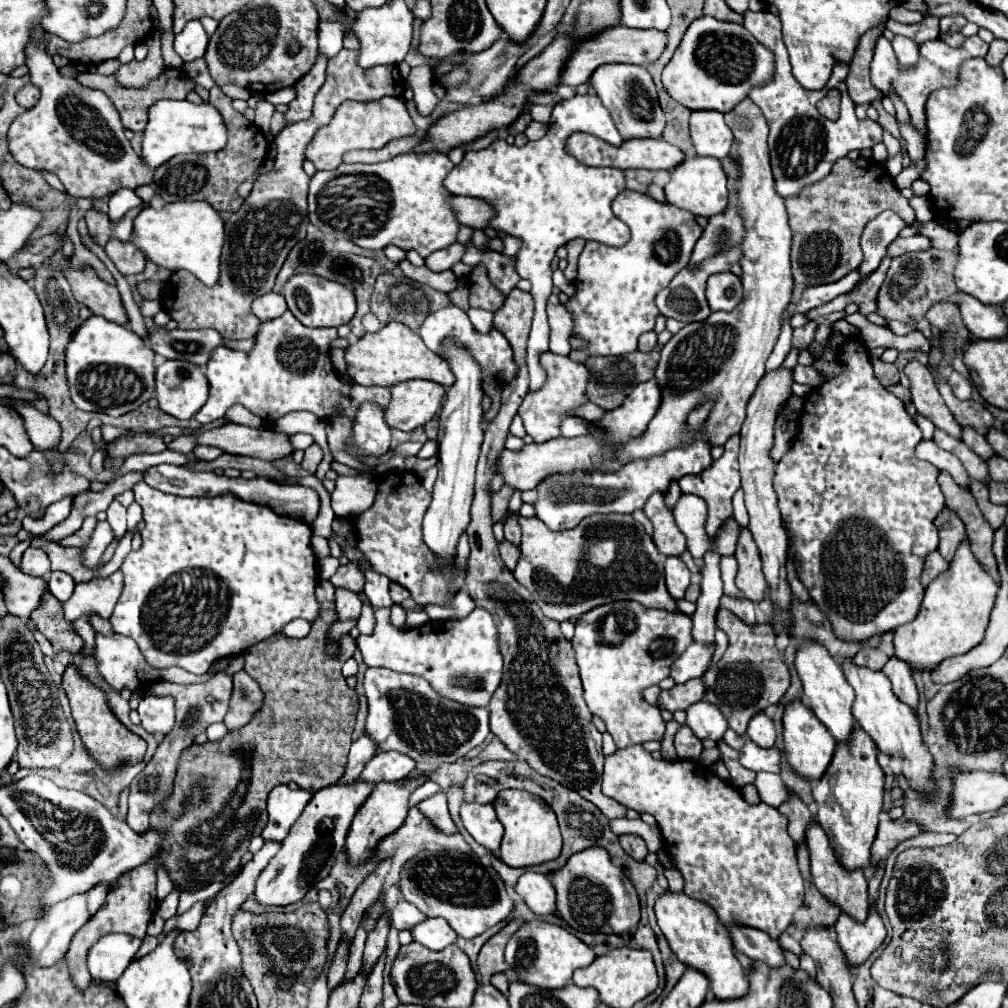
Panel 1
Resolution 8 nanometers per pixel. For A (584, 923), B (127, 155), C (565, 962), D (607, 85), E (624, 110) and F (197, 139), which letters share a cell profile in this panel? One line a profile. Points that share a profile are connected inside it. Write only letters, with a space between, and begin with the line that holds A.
A
B
C
D E
F

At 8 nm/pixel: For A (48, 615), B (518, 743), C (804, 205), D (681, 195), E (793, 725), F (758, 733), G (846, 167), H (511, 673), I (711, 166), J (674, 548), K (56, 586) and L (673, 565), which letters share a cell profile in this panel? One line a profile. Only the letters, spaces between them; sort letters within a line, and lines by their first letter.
A
B H
C G
D I
E
F
J
K
L

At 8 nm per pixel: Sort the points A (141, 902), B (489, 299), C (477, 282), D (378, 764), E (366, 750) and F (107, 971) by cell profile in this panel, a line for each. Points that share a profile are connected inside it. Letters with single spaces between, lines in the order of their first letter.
A
B C
D
E
F

